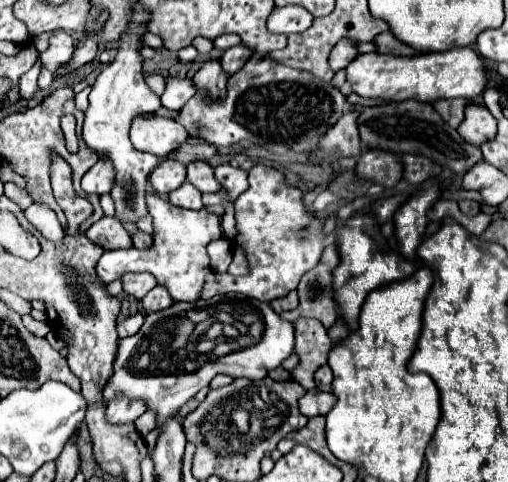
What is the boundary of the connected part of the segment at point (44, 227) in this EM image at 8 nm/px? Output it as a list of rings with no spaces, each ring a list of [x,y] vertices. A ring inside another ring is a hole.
[[[36,203],[36,205],[30,205],[26,209],[26,217],[28,221],[50,241],[60,241],[62,239],[62,227],[60,227],[60,221],[54,213],[54,209],[50,209],[48,205],[42,205],[42,203]]]

